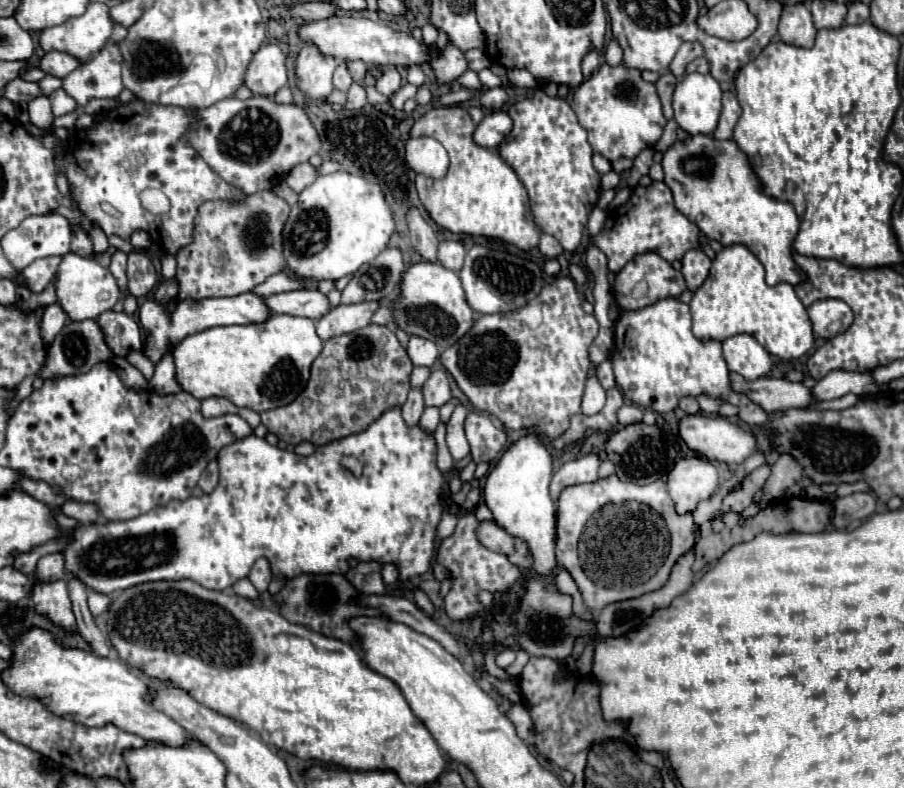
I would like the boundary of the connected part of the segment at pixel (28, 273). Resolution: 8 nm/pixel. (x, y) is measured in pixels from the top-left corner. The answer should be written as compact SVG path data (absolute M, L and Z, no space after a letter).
M45 257L45 259L37 259L33 261L29 267L25 267L21 273L25 277L27 289L31 293L41 293L45 291L45 287L53 281L57 265L59 265L61 257Z

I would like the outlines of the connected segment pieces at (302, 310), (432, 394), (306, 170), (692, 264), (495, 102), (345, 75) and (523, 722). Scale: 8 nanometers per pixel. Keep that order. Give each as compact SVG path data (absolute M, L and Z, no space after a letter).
M287 291L263 297L267 299L267 307L271 307L273 313L287 313L287 315L301 315L309 319L321 319L325 313L329 313L327 297L319 291Z
M437 369L429 375L429 379L423 385L423 399L425 407L443 407L451 399L451 389L443 369Z
M301 163L299 167L293 167L291 173L287 175L287 185L295 191L295 193L301 193L307 185L311 185L313 181L317 179L315 175L315 167L309 165L309 163Z
M691 249L683 257L683 277L689 291L695 291L701 287L701 283L707 279L711 267L711 259L701 249Z
M495 87L495 89L485 89L481 95L481 105L489 111L499 111L503 103L507 101L507 91L505 87Z
M339 63L339 67L335 69L335 75L333 75L333 87L339 91L347 91L351 87L351 83L353 83L353 79L351 79L347 67L343 63Z
M511 703L509 711L507 711L505 715L511 719L511 723L515 725L517 735L519 735L521 739L529 739L529 737L531 737L531 727L533 727L533 723L531 723L529 711L527 711L527 707L525 707L523 703Z

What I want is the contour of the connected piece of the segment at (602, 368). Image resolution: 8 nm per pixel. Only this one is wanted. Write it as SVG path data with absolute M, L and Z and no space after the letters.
M603 361L601 365L597 365L597 369L595 369L595 377L599 379L599 383L601 383L603 389L611 389L611 387L615 387L615 377L613 377L613 367L611 367L611 363Z

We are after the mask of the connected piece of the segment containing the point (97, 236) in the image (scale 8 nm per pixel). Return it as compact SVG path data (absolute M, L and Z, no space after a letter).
M91 229L91 237L93 237L93 247L95 247L95 255L103 255L109 249L109 241L107 235L101 229Z

